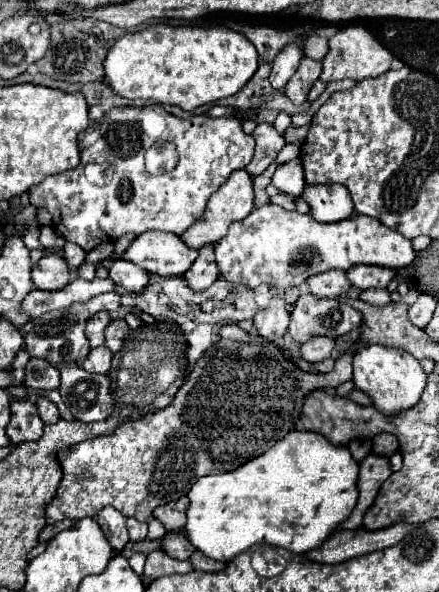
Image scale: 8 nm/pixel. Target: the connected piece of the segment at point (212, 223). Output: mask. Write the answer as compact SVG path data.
M243 168L239 172L233 172L229 176L227 184L223 184L215 194L211 194L207 210L203 212L203 216L187 232L183 232L181 238L191 248L197 248L197 250L201 246L205 246L205 244L215 244L215 242L219 242L227 234L227 228L229 228L231 222L243 220L251 210L253 210L253 180L251 180L251 176Z

